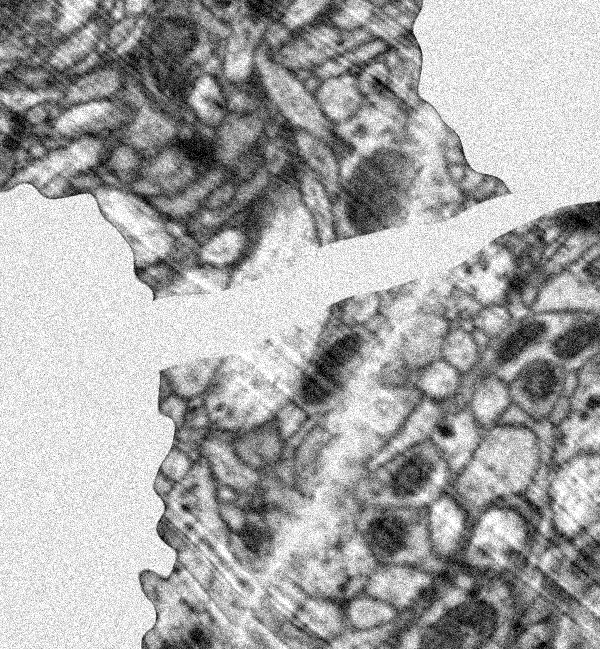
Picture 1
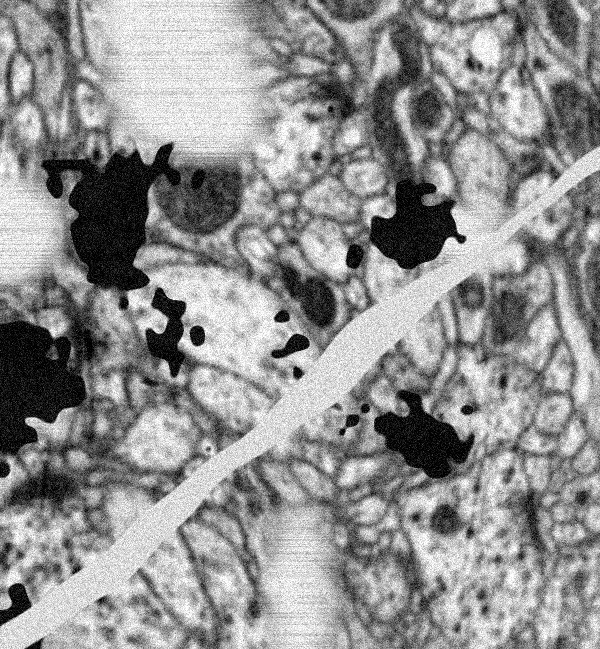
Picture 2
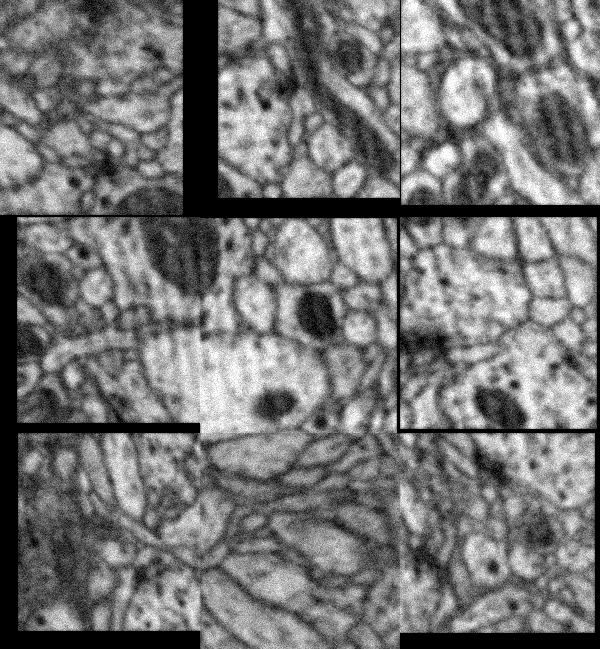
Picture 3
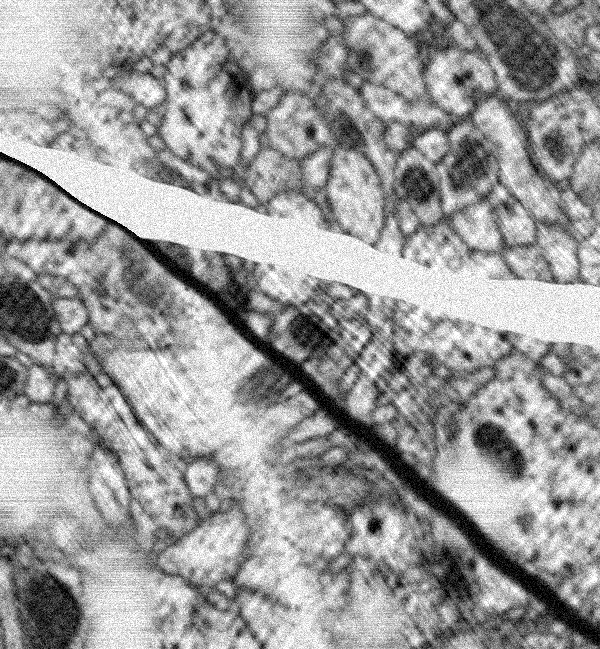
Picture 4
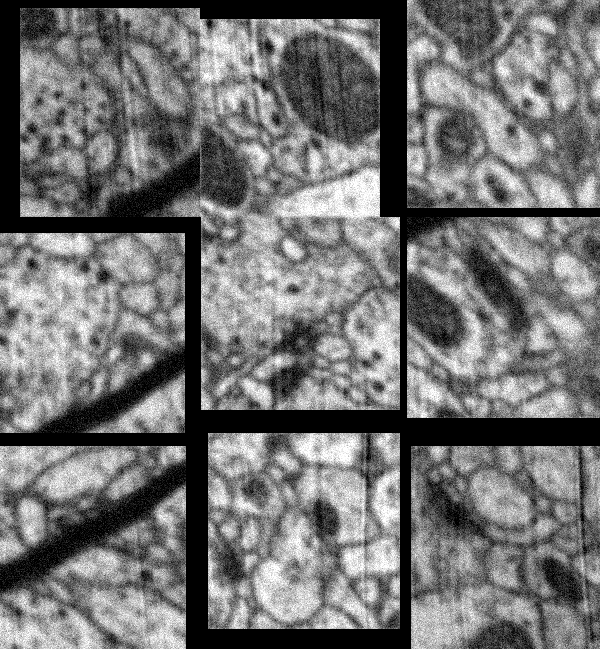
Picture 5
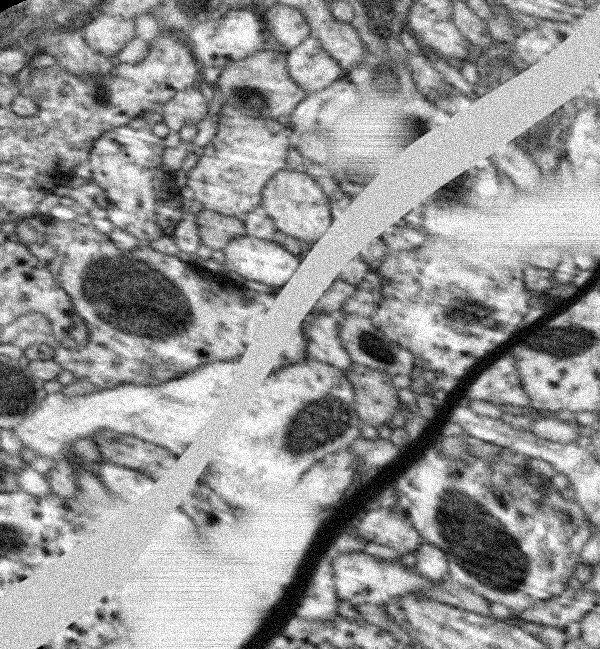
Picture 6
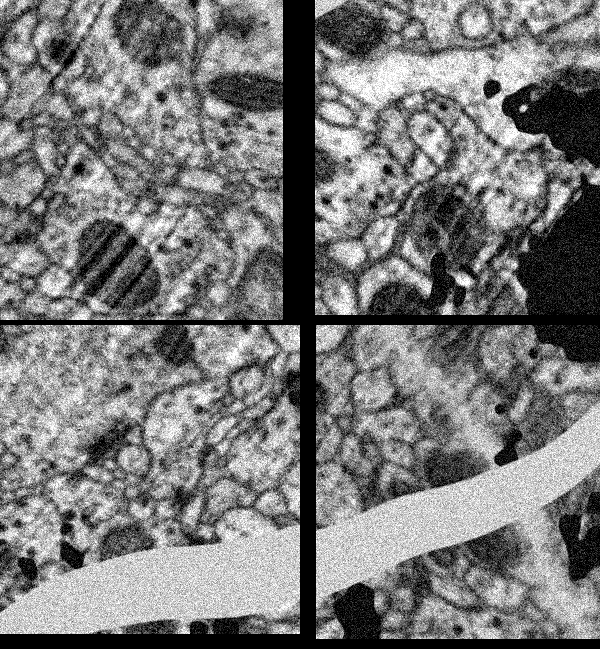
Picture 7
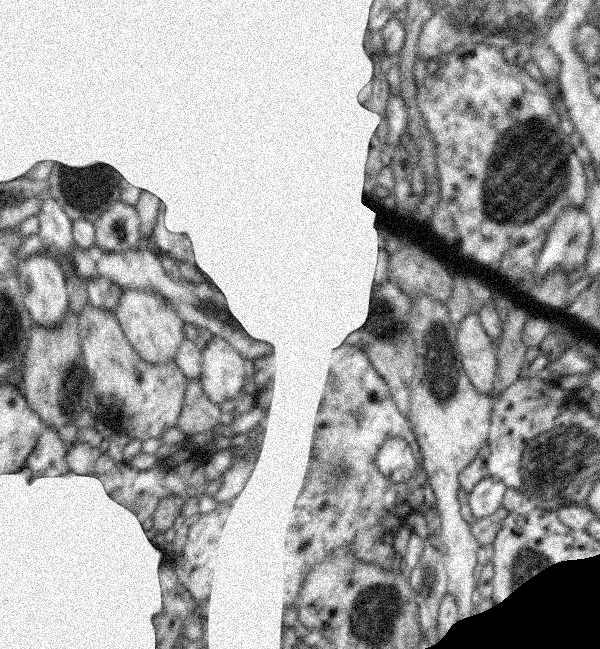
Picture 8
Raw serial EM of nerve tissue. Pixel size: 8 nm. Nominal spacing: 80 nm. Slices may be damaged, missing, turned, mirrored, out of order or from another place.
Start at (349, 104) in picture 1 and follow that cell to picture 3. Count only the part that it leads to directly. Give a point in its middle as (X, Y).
(97, 287)

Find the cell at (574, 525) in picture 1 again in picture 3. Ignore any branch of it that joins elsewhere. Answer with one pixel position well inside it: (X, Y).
(413, 26)

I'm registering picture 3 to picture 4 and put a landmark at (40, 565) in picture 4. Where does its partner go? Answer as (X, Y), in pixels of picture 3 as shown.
(50, 510)

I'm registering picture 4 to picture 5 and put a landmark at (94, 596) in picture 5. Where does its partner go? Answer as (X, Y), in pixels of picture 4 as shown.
(270, 616)

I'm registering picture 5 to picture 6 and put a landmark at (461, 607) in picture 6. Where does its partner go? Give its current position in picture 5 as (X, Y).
(173, 605)

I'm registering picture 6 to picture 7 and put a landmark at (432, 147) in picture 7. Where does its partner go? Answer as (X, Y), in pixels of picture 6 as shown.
(130, 495)

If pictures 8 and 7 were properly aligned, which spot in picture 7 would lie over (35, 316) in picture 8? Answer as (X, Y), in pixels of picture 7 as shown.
(355, 379)

